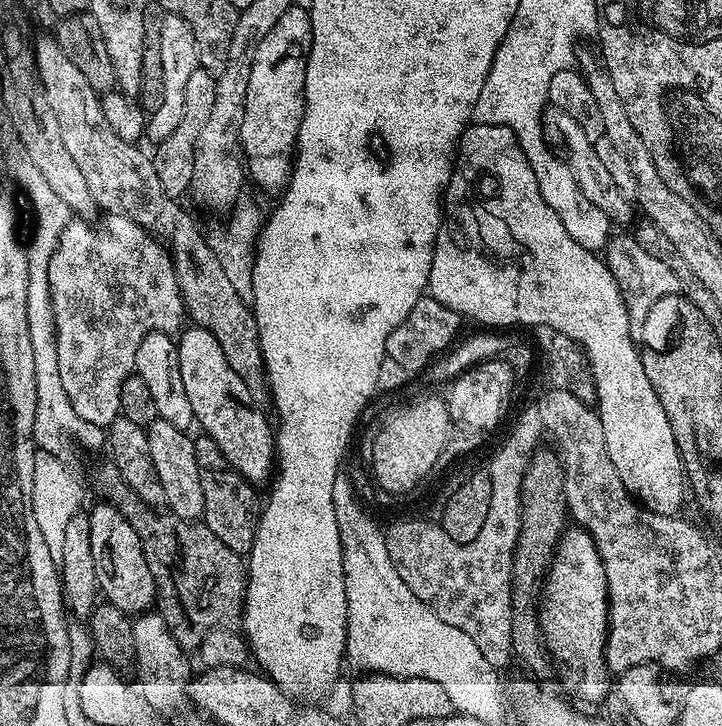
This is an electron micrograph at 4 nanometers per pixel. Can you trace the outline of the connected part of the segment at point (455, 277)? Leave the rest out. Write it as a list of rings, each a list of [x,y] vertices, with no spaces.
[[[473,123],[460,138],[460,146],[454,157],[452,165],[452,177],[448,183],[448,190],[444,193],[442,205],[442,219],[440,221],[440,232],[436,235],[436,245],[432,251],[432,265],[430,266],[430,278],[428,279],[427,291],[442,306],[454,310],[462,318],[468,316],[477,320],[480,324],[492,330],[512,330],[515,324],[525,324],[528,330],[538,326],[552,326],[554,330],[566,335],[578,344],[584,352],[588,361],[588,368],[592,374],[593,384],[596,387],[596,401],[594,407],[600,413],[602,422],[602,434],[606,434],[606,452],[610,454],[610,462],[614,462],[614,470],[618,470],[618,478],[626,486],[626,490],[643,507],[650,512],[657,512],[663,516],[675,516],[684,504],[684,492],[686,496],[686,477],[684,475],[684,464],[680,461],[680,451],[674,442],[674,430],[670,430],[670,422],[666,418],[666,410],[662,410],[662,402],[658,402],[658,394],[654,394],[654,386],[650,386],[650,378],[646,378],[644,363],[640,357],[641,349],[630,330],[630,318],[626,310],[626,302],[622,298],[622,290],[618,282],[614,282],[614,274],[610,274],[608,265],[597,253],[586,250],[566,234],[566,226],[558,219],[558,214],[546,206],[546,198],[542,198],[542,190],[538,190],[538,178],[534,178],[534,170],[530,170],[530,162],[526,162],[526,154],[514,134],[504,124],[478,124]]]

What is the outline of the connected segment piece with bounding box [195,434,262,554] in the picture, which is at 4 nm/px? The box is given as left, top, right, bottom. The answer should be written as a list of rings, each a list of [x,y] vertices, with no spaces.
[[[203,434],[195,437],[198,458],[198,478],[202,478],[202,498],[204,499],[203,524],[218,537],[218,542],[226,542],[230,550],[247,554],[252,550],[256,537],[256,527],[260,521],[262,500],[256,497],[257,489],[224,457],[222,450]]]

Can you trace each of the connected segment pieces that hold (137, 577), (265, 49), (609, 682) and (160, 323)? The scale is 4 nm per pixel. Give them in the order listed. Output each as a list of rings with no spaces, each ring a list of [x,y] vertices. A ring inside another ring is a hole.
[[[100,502],[87,517],[90,522],[90,548],[94,554],[96,582],[103,599],[129,614],[149,611],[156,603],[154,574],[150,574],[150,566],[146,566],[146,554],[134,526],[130,526],[124,515],[107,502]]]
[[[293,6],[278,18],[274,30],[262,38],[258,54],[254,54],[254,70],[250,70],[250,87],[246,89],[246,114],[242,122],[242,138],[246,172],[256,184],[268,192],[283,193],[292,177],[296,139],[304,121],[304,87],[306,66],[312,49],[312,13]]]
[[[572,526],[565,531],[556,546],[556,554],[552,558],[548,575],[544,577],[542,599],[540,601],[540,630],[544,638],[544,646],[555,671],[560,671],[560,680],[564,688],[572,696],[585,700],[588,704],[603,705],[605,698],[613,691],[614,680],[608,670],[608,579],[600,552],[596,548],[592,536],[587,530]]]
[[[107,213],[102,224],[92,225],[91,221],[84,218],[74,218],[63,231],[62,238],[55,248],[54,254],[50,260],[50,278],[51,302],[55,316],[56,345],[58,346],[59,374],[62,377],[63,389],[66,390],[67,397],[70,398],[71,406],[74,412],[78,414],[83,421],[90,425],[98,425],[107,428],[116,420],[121,413],[121,390],[122,383],[128,376],[133,375],[136,366],[138,346],[141,345],[142,338],[152,332],[162,332],[168,335],[175,335],[181,331],[186,320],[184,303],[181,298],[181,291],[178,290],[177,276],[174,274],[173,262],[169,249],[151,233],[138,226],[128,218],[121,215]]]

